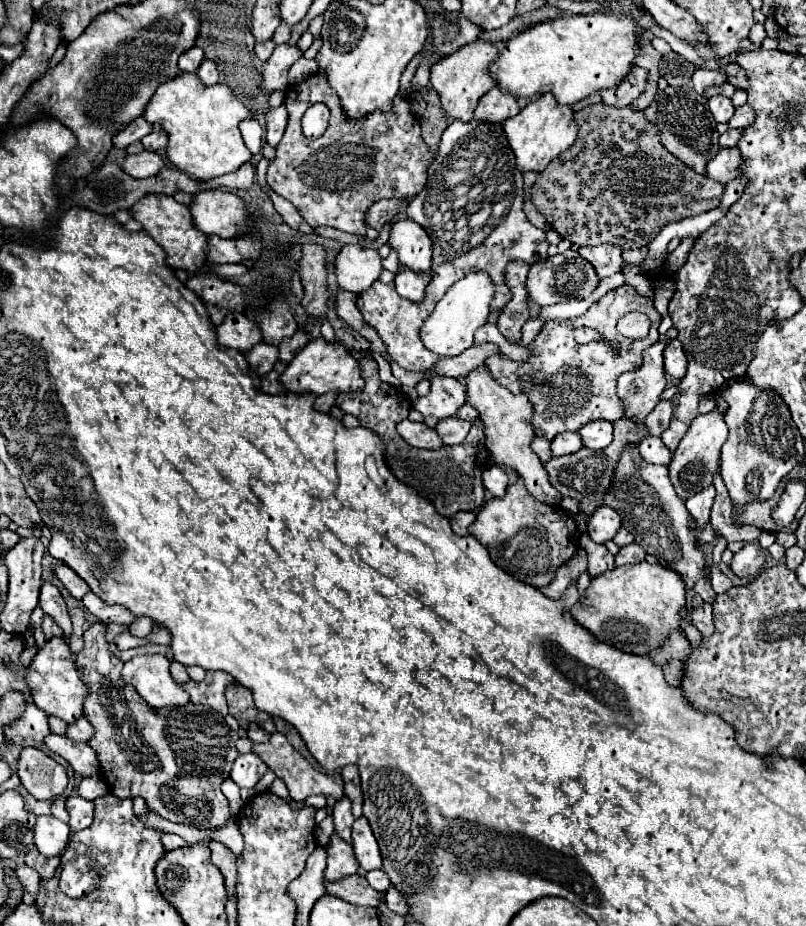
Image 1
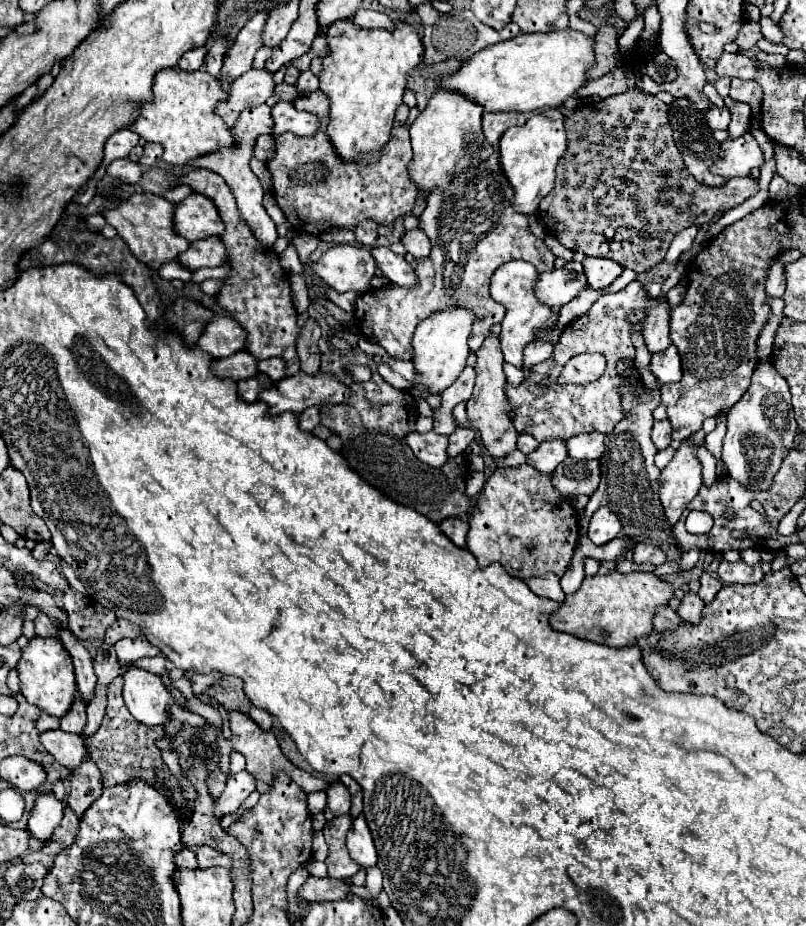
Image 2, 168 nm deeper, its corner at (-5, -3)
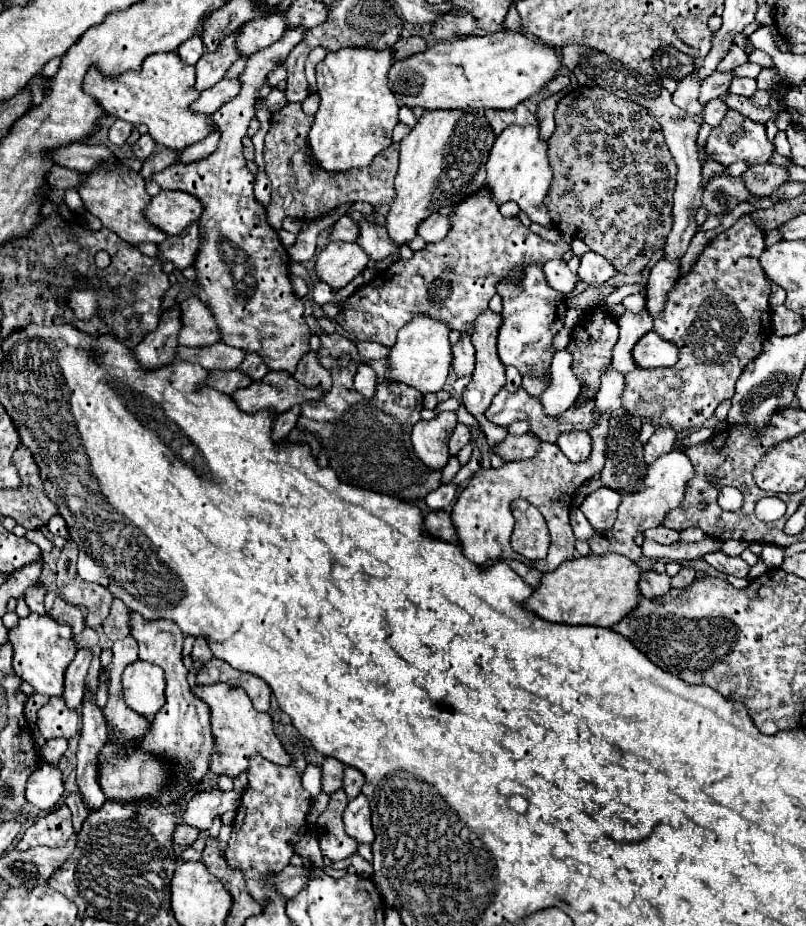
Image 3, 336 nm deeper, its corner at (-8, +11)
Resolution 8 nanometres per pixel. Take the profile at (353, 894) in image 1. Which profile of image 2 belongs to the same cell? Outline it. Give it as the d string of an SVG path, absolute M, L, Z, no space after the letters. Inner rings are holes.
M308 877L298 891L298 897L302 901L314 903L314 901L338 901L338 899L344 899L346 893L348 893L348 885L340 879Z

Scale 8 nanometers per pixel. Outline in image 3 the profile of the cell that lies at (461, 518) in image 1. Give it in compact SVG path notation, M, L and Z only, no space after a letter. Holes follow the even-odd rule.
M443 509L431 511L431 513L425 517L425 529L427 529L433 537L439 537L439 539L443 539L443 541L449 541L449 543L457 543L457 541L459 541L449 511L443 511Z

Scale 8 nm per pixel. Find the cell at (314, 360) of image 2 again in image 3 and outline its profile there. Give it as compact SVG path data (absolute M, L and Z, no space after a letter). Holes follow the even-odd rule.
M309 351L309 353L299 361L295 375L297 375L299 383L305 383L305 385L309 385L309 387L321 385L323 391L329 391L331 373L325 371L325 367L319 363L317 351Z

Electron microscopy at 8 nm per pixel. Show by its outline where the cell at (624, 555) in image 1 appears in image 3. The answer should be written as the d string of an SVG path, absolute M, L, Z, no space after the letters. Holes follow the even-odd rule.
M663 525L657 529L647 529L643 535L645 535L645 539L651 539L651 541L661 543L661 545L671 545L671 543L679 541L679 533L673 529L667 529Z

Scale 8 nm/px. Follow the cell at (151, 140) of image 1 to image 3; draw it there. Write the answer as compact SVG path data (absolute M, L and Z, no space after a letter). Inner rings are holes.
M149 133L141 135L141 139L133 145L133 153L135 153L135 157L141 159L141 161L145 161L153 151L155 151L155 141L153 141L153 137L151 137Z

